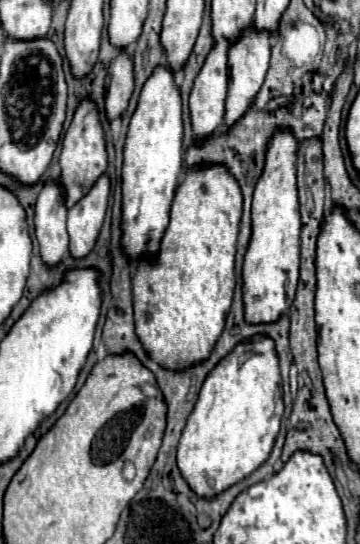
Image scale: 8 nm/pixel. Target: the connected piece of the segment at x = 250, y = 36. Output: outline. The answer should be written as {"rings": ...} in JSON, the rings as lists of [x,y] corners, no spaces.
{"rings":[[[254,27],[248,29],[240,41],[230,47],[228,53],[228,95],[226,95],[226,113],[224,113],[224,129],[230,129],[234,121],[240,121],[246,115],[246,109],[254,105],[254,97],[258,95],[266,71],[270,63],[270,35],[266,31],[256,31]]]}

